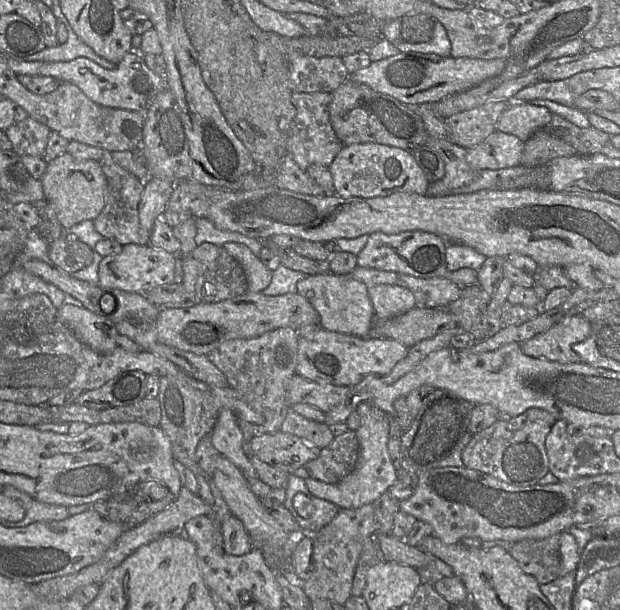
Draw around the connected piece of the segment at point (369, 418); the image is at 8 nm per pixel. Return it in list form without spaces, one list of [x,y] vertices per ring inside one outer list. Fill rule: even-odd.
[[[368,402],[359,403],[356,411],[361,418],[361,426],[356,431],[360,453],[354,470],[335,484],[328,484],[309,476],[305,479],[311,494],[332,502],[340,510],[357,509],[365,504],[372,504],[398,479],[398,472],[394,468],[388,452],[390,430],[388,416],[383,411],[377,411]]]

